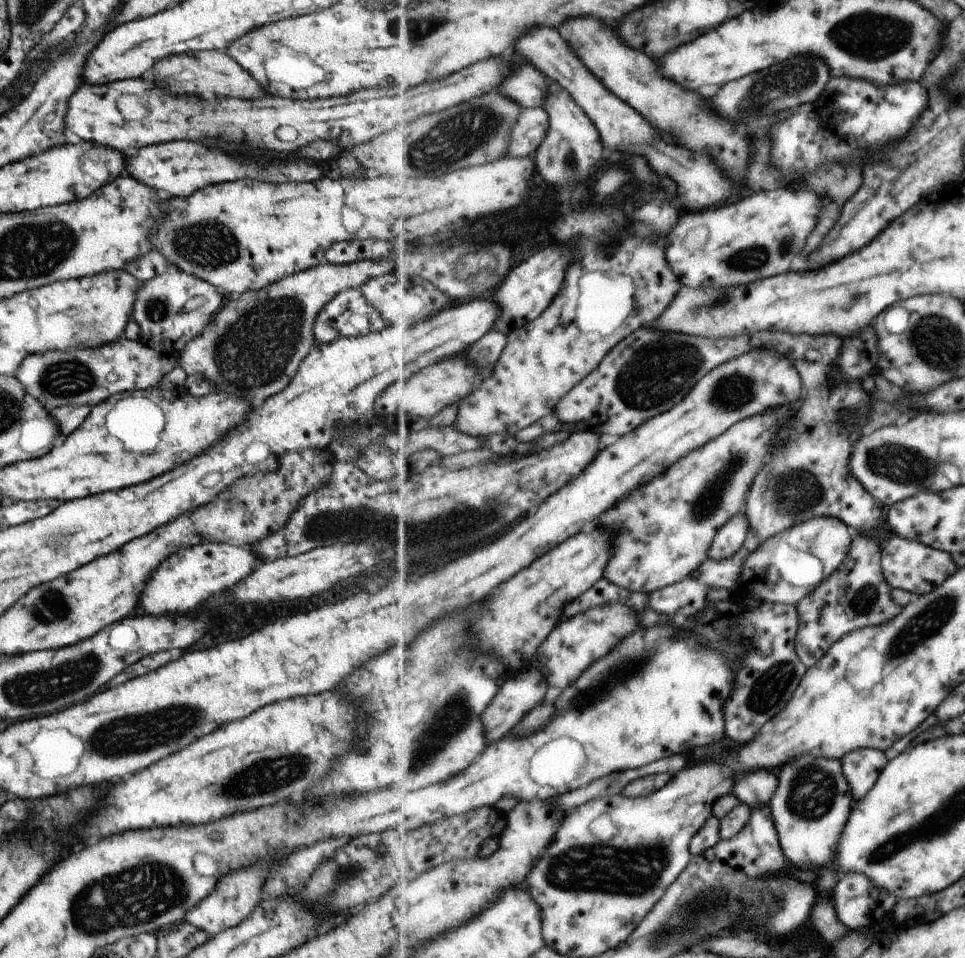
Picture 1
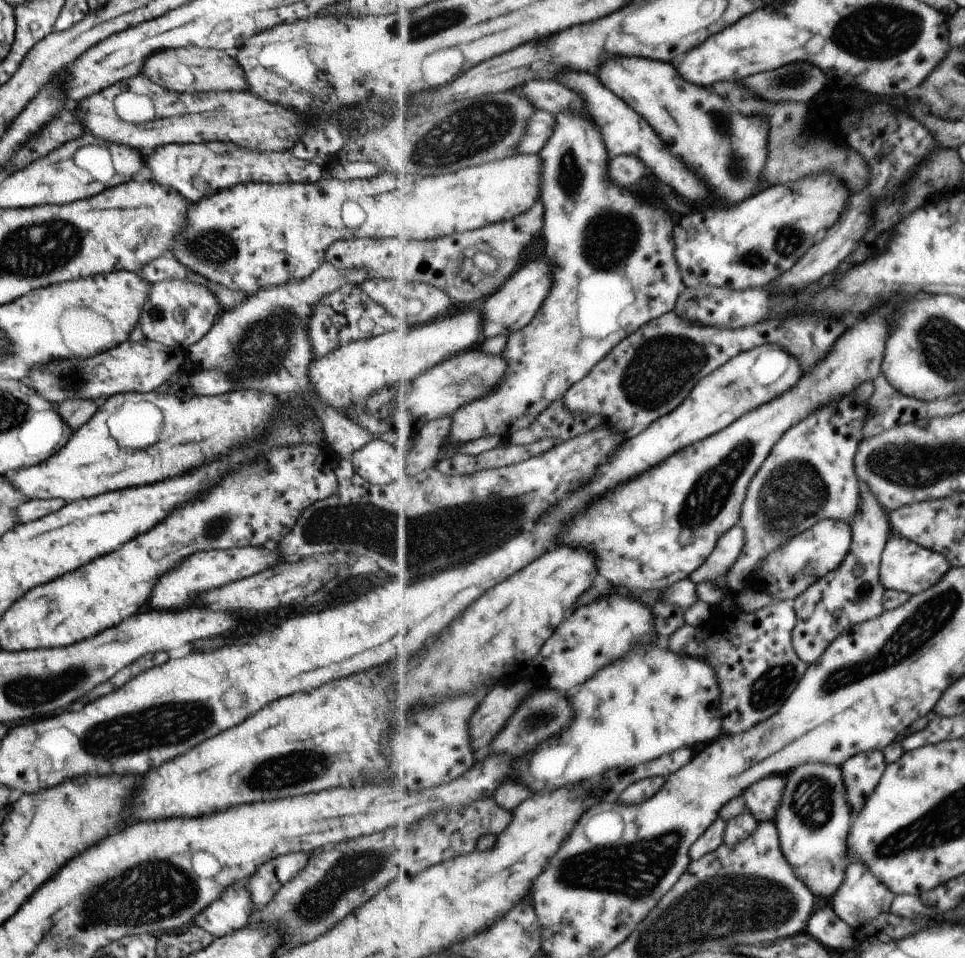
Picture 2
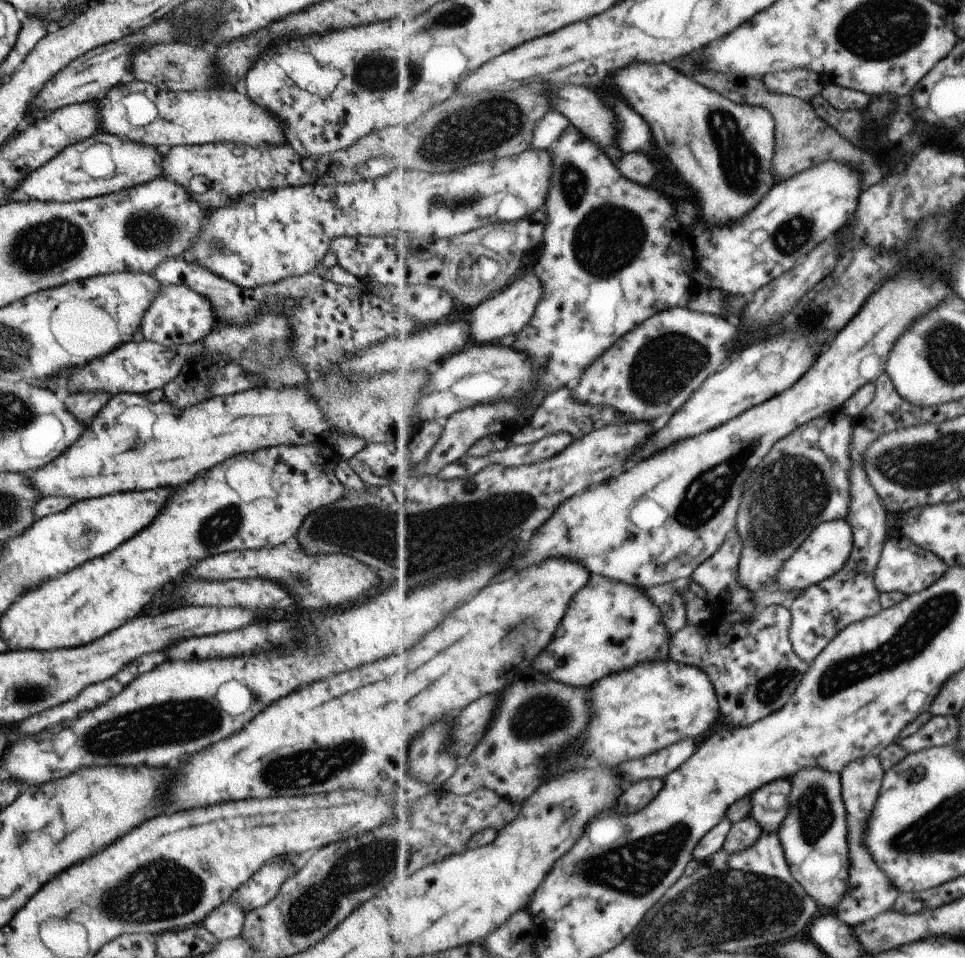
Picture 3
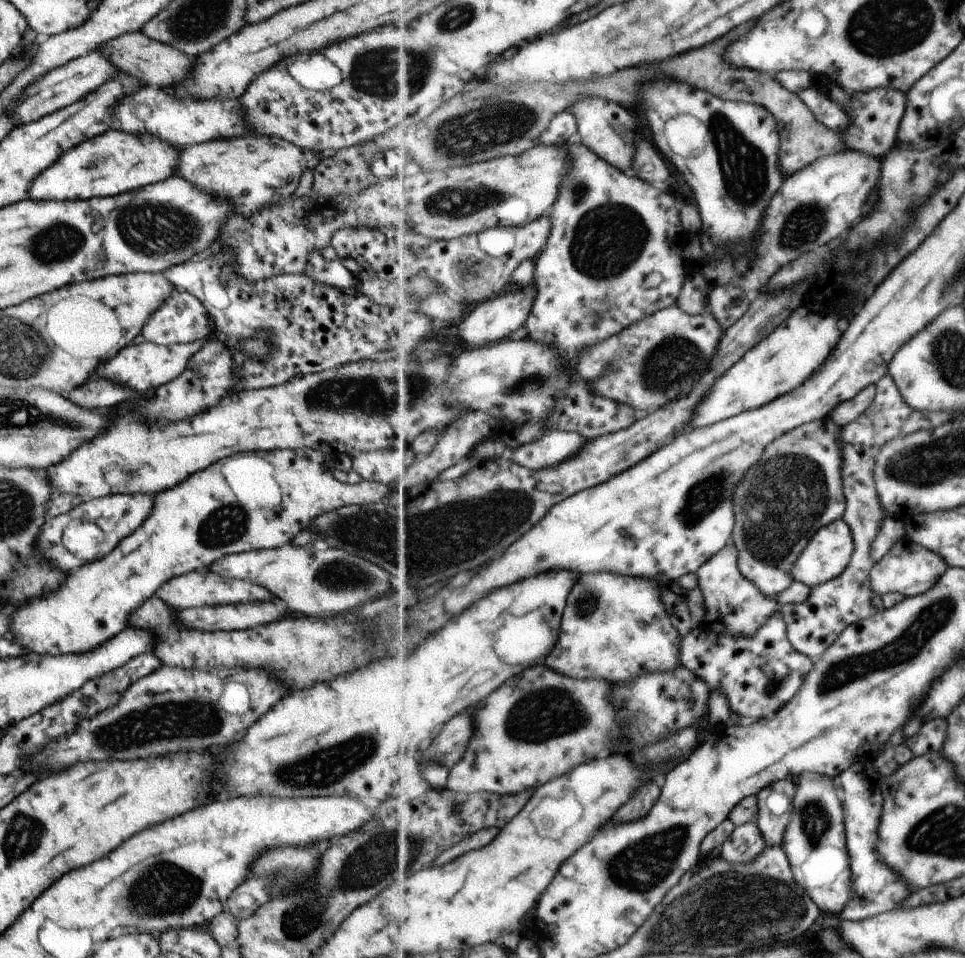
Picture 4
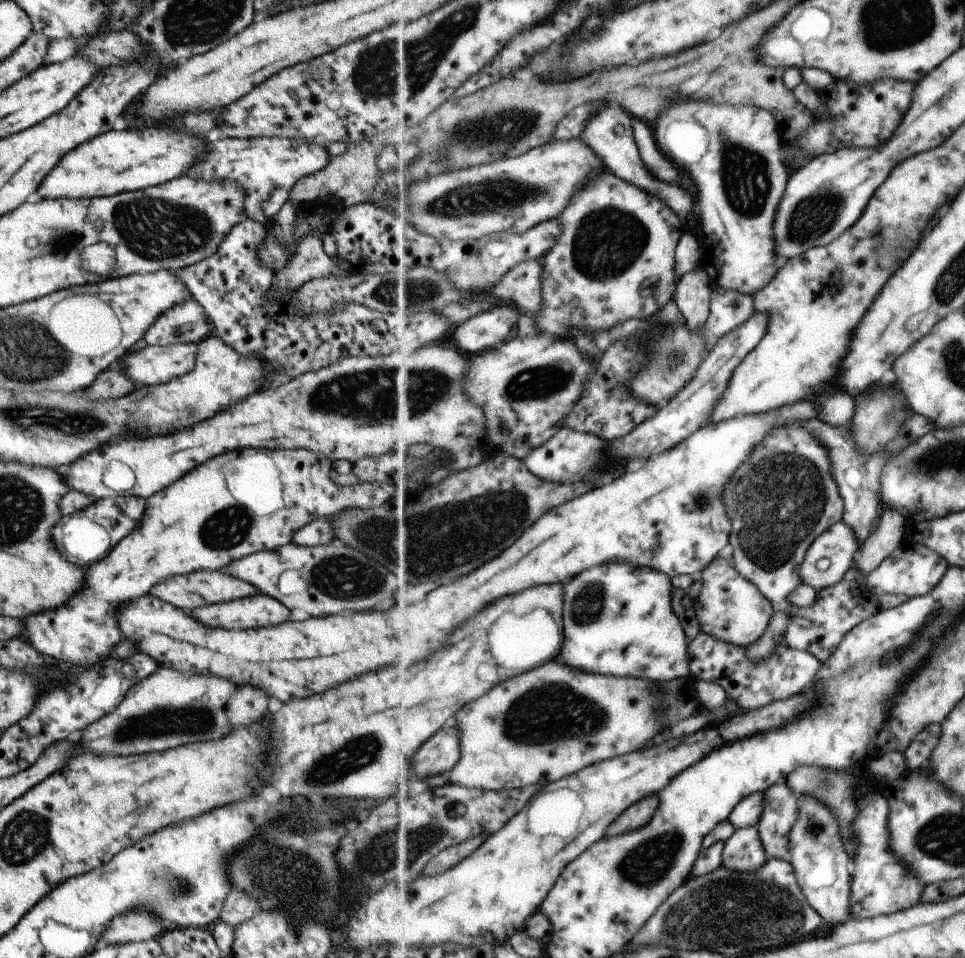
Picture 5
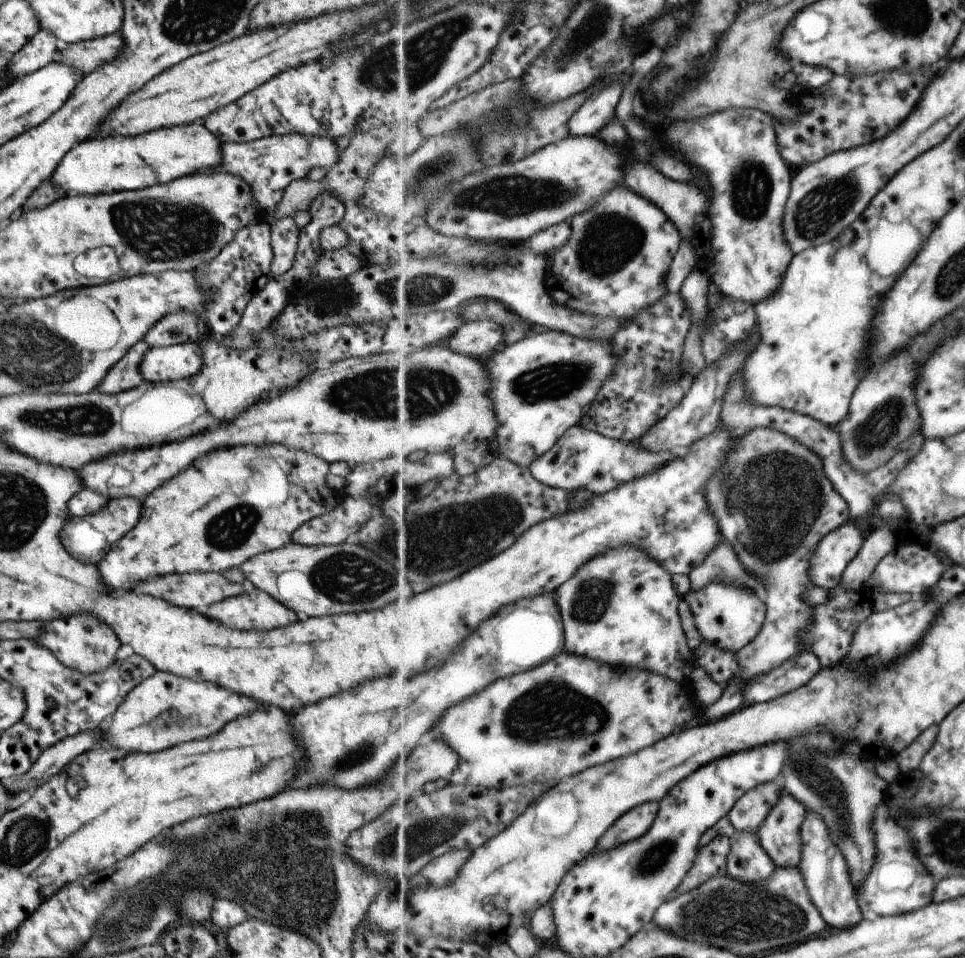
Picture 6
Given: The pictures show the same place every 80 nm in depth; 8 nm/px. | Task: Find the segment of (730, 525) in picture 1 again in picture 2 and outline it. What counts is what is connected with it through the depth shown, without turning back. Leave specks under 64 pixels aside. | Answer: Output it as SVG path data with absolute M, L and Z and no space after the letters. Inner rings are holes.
M740 523L735 524L731 530L721 536L720 543L717 544L716 551L708 559L708 562L696 572L691 578L695 583L707 579L725 578L731 564L737 562L737 558L744 552L746 535L744 526Z

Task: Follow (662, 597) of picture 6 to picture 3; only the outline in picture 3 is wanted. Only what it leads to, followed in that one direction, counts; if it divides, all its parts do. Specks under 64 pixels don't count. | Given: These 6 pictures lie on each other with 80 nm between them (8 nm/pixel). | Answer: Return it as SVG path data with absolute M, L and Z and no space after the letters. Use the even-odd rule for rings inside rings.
M593 576L572 600L553 643L537 658L537 670L569 686L591 686L613 672L629 670L651 660L667 660L671 638L661 608L645 590Z

